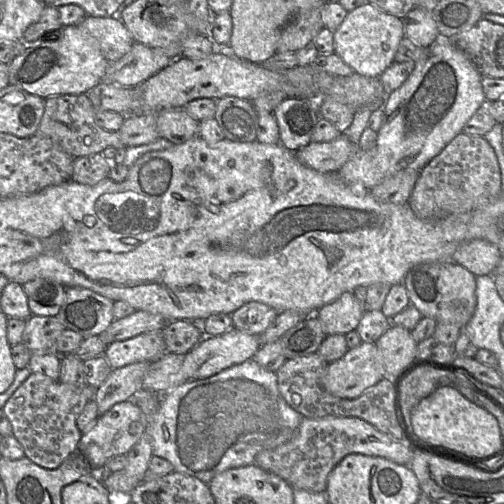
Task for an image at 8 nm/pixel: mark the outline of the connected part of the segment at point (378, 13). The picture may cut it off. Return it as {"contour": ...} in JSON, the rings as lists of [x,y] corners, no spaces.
{"contour":[[[366,3],[348,12],[334,31],[335,52],[356,74],[377,78],[394,62],[401,40],[404,38],[403,20]]]}

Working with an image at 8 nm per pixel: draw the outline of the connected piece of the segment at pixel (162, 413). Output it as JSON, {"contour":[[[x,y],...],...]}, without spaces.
{"contour":[[[249,359],[209,378],[188,380],[162,394],[158,412],[153,417],[153,455],[168,460],[175,471],[209,484],[217,474],[254,464],[260,451],[288,441],[302,419],[303,416],[281,396],[276,372],[266,370]]]}

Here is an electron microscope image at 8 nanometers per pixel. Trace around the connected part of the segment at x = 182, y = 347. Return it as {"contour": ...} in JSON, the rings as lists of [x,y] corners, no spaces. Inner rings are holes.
{"contour":[[[168,321],[162,329],[167,351],[175,354],[187,354],[203,338],[204,333],[192,321]]]}

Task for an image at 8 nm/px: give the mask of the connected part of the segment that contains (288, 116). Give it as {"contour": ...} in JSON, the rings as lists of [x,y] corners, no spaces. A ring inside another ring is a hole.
{"contour":[[[298,97],[282,101],[274,110],[280,143],[296,152],[311,143],[313,131],[320,119],[317,102]]]}

